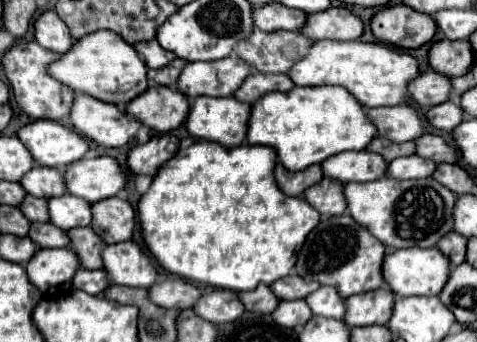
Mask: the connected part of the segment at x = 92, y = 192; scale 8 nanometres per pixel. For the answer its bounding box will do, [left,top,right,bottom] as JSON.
[65,157,127,203]

